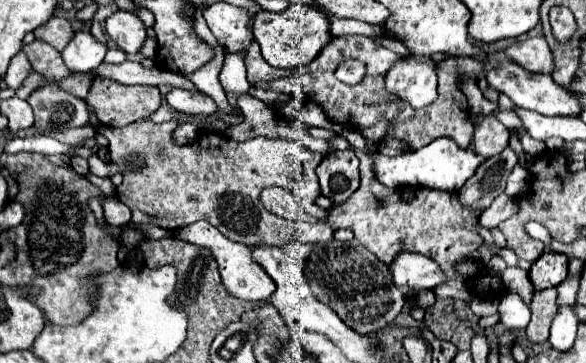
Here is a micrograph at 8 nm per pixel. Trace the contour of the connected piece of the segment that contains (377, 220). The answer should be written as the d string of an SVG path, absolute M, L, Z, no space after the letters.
M357 150L357 156L361 160L361 186L351 194L351 200L347 200L347 204L335 204L329 208L329 214L325 218L327 224L331 224L333 230L351 230L355 234L355 240L385 264L389 264L399 250L413 250L431 256L443 268L443 274L449 280L457 278L455 264L477 250L483 242L483 238L475 232L479 212L463 208L455 192L433 188L417 188L413 202L401 202L397 198L401 190L391 190L379 184L373 176L367 156L361 150Z

